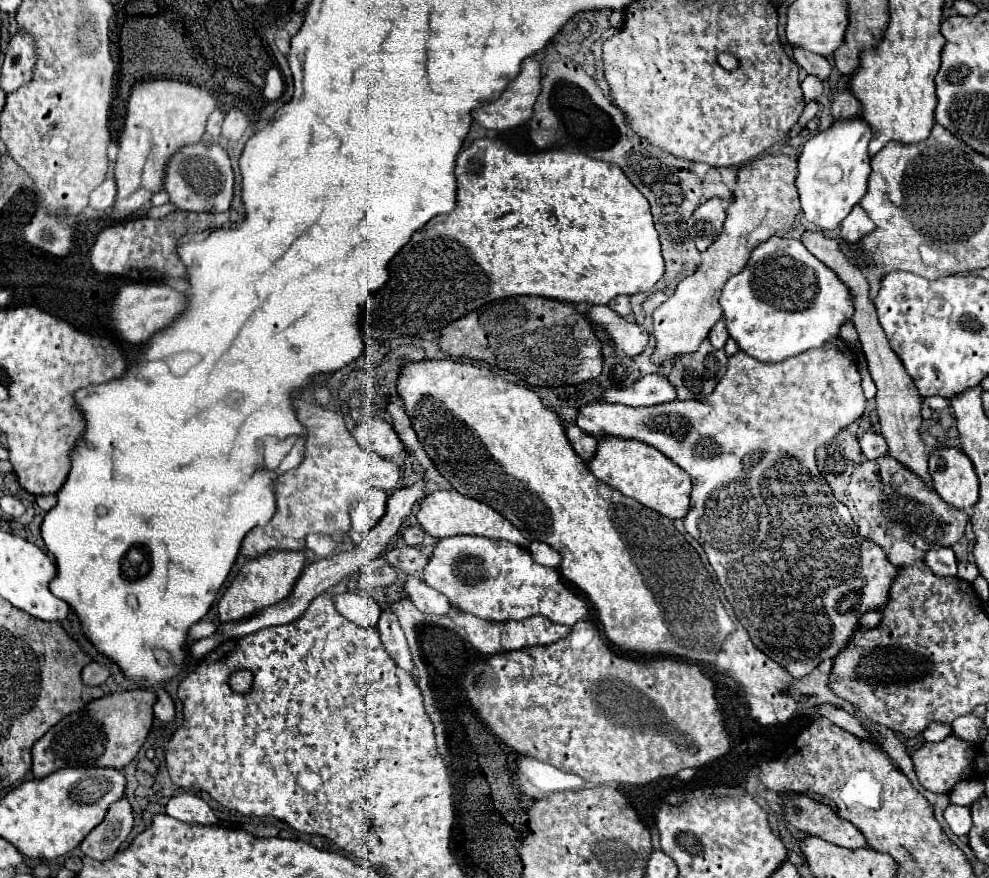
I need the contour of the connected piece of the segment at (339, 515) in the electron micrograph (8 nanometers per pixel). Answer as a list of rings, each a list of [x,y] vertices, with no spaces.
[[[294,399],[294,411],[298,421],[304,425],[304,459],[302,463],[282,473],[274,479],[274,497],[276,511],[264,527],[254,527],[242,541],[240,555],[258,557],[270,549],[280,551],[302,551],[304,537],[310,533],[320,535],[336,535],[346,533],[350,529],[350,491],[358,485],[368,483],[370,487],[392,491],[398,487],[400,469],[390,459],[382,459],[374,451],[366,451],[358,447],[350,431],[344,427],[344,419],[336,411],[328,411],[316,403]]]

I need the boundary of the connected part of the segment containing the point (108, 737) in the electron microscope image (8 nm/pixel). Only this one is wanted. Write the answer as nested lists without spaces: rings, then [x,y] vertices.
[[[146,689],[104,695],[86,709],[64,717],[36,741],[32,749],[32,773],[40,779],[64,767],[112,767],[124,769],[144,745],[152,727],[152,705],[156,695]]]

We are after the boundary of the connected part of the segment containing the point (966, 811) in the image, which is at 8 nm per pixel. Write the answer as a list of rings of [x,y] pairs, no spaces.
[[[948,805],[944,811],[944,819],[948,823],[948,827],[952,829],[954,835],[964,837],[968,835],[970,827],[972,827],[972,817],[970,817],[970,807],[964,805]]]

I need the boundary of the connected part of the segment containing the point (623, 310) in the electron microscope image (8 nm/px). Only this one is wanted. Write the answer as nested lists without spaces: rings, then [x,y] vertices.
[[[626,295],[612,299],[612,301],[608,303],[608,307],[610,307],[612,311],[616,311],[618,315],[622,315],[622,317],[628,317],[628,315],[632,313],[632,309],[630,309],[630,297],[626,297]]]

